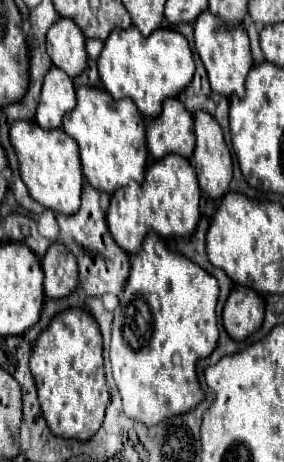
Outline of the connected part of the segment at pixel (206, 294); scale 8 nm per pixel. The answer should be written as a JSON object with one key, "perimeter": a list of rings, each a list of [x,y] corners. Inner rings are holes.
{"perimeter":[[[146,235],[142,249],[132,255],[132,271],[120,305],[114,311],[110,361],[112,375],[122,395],[124,413],[144,425],[158,425],[160,421],[192,411],[206,393],[202,391],[196,375],[196,361],[208,357],[216,349],[218,325],[216,325],[216,301],[218,281],[188,257],[170,251],[166,243],[156,235]]]}

